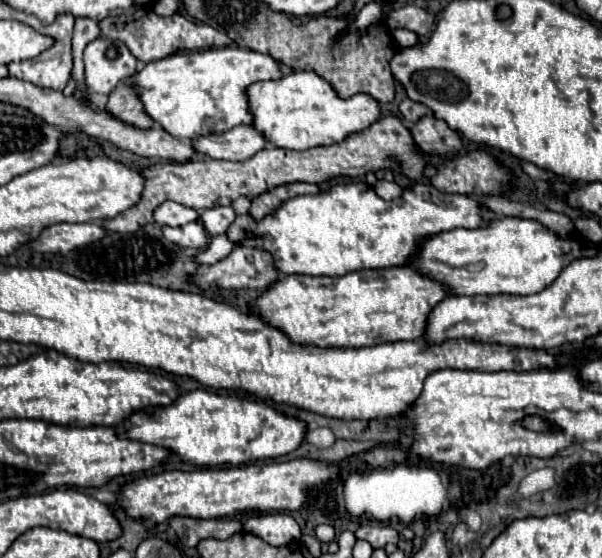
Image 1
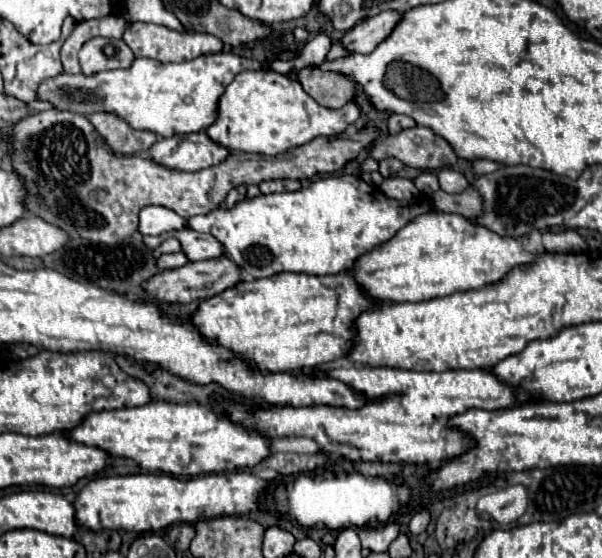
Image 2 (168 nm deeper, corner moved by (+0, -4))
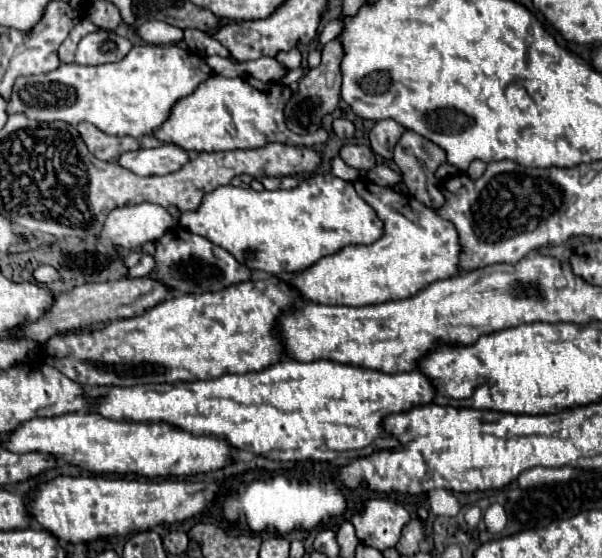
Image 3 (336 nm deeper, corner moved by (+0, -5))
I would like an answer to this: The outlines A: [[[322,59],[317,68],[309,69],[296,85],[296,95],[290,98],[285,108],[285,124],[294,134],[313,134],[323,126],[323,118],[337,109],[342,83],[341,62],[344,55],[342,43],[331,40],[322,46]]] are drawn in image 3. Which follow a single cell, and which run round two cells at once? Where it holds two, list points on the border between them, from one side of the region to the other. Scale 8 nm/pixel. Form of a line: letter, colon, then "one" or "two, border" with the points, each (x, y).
A: one

